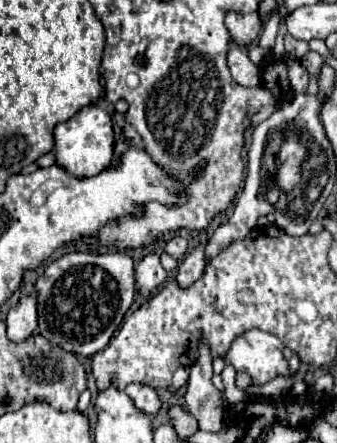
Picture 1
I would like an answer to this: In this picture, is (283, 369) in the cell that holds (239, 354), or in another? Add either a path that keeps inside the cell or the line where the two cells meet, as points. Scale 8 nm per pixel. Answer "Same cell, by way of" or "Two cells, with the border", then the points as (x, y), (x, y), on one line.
Same cell, by way of (281, 367)

